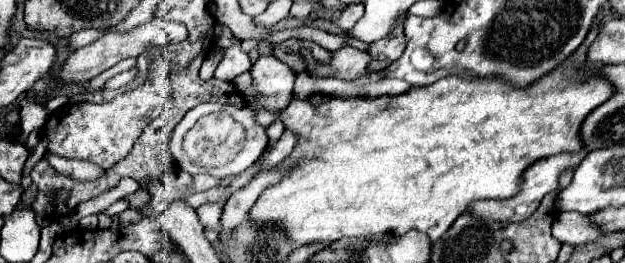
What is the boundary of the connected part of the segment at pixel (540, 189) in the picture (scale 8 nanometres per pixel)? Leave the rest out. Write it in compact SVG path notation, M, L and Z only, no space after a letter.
M583 148L577 154L557 154L557 156L551 156L551 158L537 160L535 164L531 164L531 168L527 168L527 172L523 172L521 188L519 188L519 192L515 196L505 198L505 200L479 200L479 202L471 204L471 208L467 208L467 212L473 214L473 216L479 216L483 220L493 220L493 222L523 222L525 218L529 218L537 210L541 198L547 192L559 188L559 184L557 184L559 174L563 170L567 170L567 168L579 166L579 162L585 158L585 154L587 154L587 150Z

